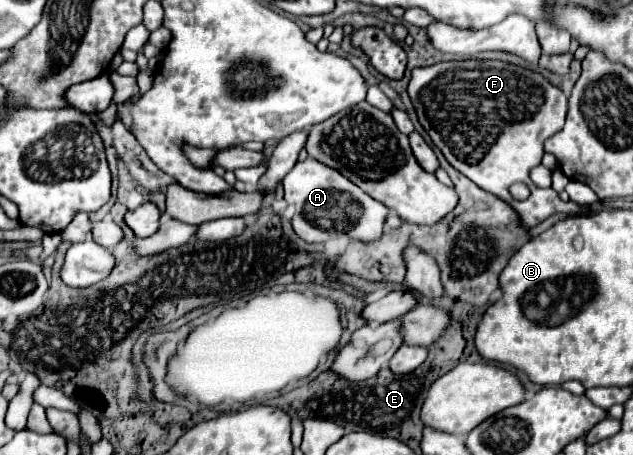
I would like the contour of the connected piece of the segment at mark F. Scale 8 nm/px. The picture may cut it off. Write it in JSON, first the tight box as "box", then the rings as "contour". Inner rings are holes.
{"box":[407,61,589,229],"contour":[[[447,61],[413,69],[407,93],[419,123],[445,159],[463,175],[465,159],[481,159],[471,163],[469,179],[513,207],[523,229],[531,229],[555,213],[575,217],[589,211],[589,207],[573,201],[561,201],[557,191],[535,187],[529,179],[529,171],[541,163],[545,153],[543,143],[563,129],[567,115],[563,91],[547,83],[539,73],[501,61]],[[513,183],[525,183],[531,195],[525,201],[513,201],[507,191]]]}

